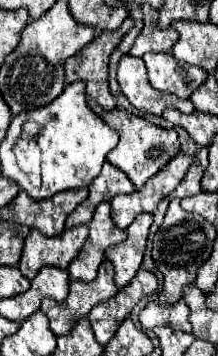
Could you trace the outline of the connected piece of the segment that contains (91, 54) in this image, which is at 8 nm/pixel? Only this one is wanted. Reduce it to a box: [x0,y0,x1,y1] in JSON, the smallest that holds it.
[64,17,134,111]

